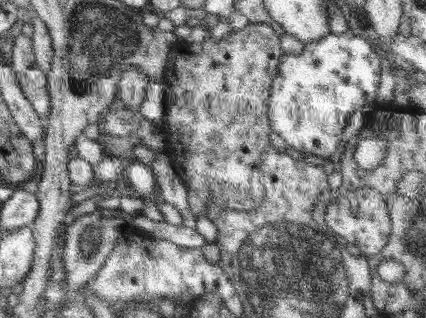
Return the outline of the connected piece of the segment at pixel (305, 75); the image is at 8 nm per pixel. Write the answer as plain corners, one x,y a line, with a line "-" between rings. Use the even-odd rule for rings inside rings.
347,30
347,32
339,33
338,35
327,34
325,38
321,38
317,42
309,42
309,44
304,45
303,50
299,54
285,54
285,56
281,56
281,60
279,60
281,61
281,64
279,64
279,72
275,74
272,96
269,101
269,117
271,119
271,127
273,127
275,134
279,134
289,147
292,146
300,153
315,154
315,156
321,156
321,158
329,160
339,146
339,141
342,138
341,134
345,126
347,126
351,112
363,108
365,102
372,105
376,100
378,89
380,88
379,78
381,78
381,66
379,66
379,56
373,52
373,45
369,44
367,40
359,38
359,32
349,32

